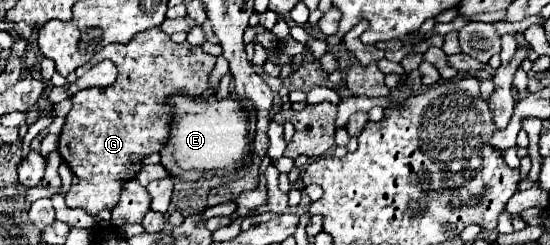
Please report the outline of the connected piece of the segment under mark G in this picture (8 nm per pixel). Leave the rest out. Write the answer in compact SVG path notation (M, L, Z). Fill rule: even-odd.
M150 28L146 32L140 32L138 36L134 36L134 40L126 44L104 46L98 54L94 54L94 58L88 64L76 68L76 76L82 76L100 60L112 60L116 64L118 68L116 82L108 88L88 88L72 96L72 110L66 116L66 124L62 128L60 142L58 142L60 156L78 176L78 184L72 186L70 192L66 194L66 204L70 208L82 208L90 216L96 216L102 210L112 210L120 200L124 182L136 178L136 174L142 170L144 166L142 160L148 154L160 152L164 148L172 124L170 94L182 92L184 96L190 98L200 96L208 88L208 74L216 64L216 58L212 54L206 54L200 46L192 46L190 42L176 44L160 28Z

